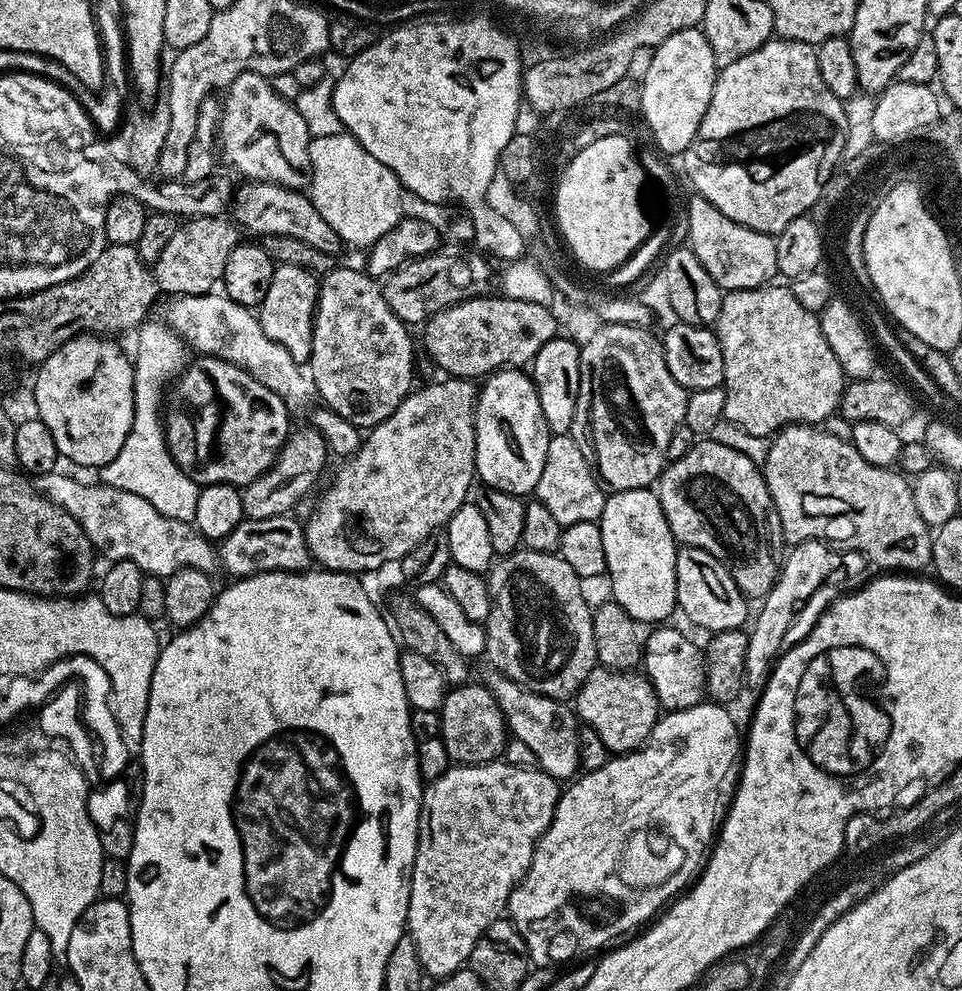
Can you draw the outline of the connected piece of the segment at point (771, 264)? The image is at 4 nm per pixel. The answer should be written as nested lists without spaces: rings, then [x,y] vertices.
[[[689,195],[686,211],[689,216],[689,234],[687,247],[692,249],[698,262],[705,267],[710,278],[724,292],[737,292],[751,288],[763,288],[777,279],[778,246],[776,236],[768,236],[765,232],[750,230],[750,226],[742,226],[734,222],[734,218],[726,218],[718,206],[714,206],[706,198]]]

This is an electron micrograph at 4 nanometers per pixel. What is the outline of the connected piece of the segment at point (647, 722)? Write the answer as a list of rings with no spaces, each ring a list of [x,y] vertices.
[[[599,666],[592,669],[586,682],[582,682],[576,691],[574,711],[579,723],[592,728],[594,734],[606,742],[612,754],[635,752],[647,740],[662,715],[660,703],[647,676],[635,671],[615,672],[612,668]]]

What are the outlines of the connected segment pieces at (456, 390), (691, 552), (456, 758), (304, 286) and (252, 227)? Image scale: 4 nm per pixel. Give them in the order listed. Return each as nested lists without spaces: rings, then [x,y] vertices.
[[[440,379],[444,380],[409,392],[390,418],[363,437],[360,449],[341,463],[344,465],[337,470],[332,485],[321,494],[308,520],[303,521],[306,546],[321,569],[367,574],[399,562],[422,538],[441,531],[469,499],[472,480],[474,484],[477,479],[474,426],[478,388],[471,380]]]
[[[681,547],[676,554],[676,602],[679,611],[692,624],[705,628],[705,633],[743,629],[749,623],[749,597],[745,596],[728,573],[727,566],[701,548]]]
[[[469,682],[449,687],[438,709],[440,741],[446,746],[449,761],[462,764],[490,764],[504,754],[510,733],[494,694],[480,682]]]
[[[277,264],[274,278],[270,278],[270,290],[266,290],[266,298],[259,304],[258,315],[260,325],[266,334],[294,362],[304,366],[312,358],[312,323],[316,317],[316,302],[320,299],[320,285],[317,277],[306,268]]]
[[[249,181],[241,183],[235,189],[230,207],[230,216],[233,221],[246,233],[252,232],[258,236],[282,236],[296,238],[306,242],[316,250],[339,255],[344,247],[344,241],[333,227],[318,213],[317,203],[303,191],[286,189],[280,184]]]

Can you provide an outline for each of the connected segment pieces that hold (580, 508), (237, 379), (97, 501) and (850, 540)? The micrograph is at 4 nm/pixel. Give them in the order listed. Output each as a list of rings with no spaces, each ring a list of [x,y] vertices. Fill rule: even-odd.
[[[572,434],[553,435],[550,446],[546,450],[546,466],[542,466],[542,478],[538,478],[538,486],[534,493],[535,499],[550,510],[552,517],[562,526],[574,522],[597,522],[604,509],[606,499],[593,461],[589,453],[575,440]]]
[[[201,355],[193,359],[180,373],[178,380],[181,384],[176,392],[176,408],[169,412],[167,409],[162,416],[164,440],[174,463],[187,472],[197,485],[245,486],[275,463],[290,435],[290,409],[284,405],[282,398],[278,398],[278,394],[274,394],[274,390],[262,386],[262,382],[258,382],[246,370],[228,364],[225,360],[217,360],[215,356]]]
[[[63,470],[47,472],[34,480],[36,491],[42,493],[54,506],[66,510],[82,526],[86,538],[92,543],[93,549],[105,556],[105,561],[129,560],[134,562],[144,573],[150,576],[167,578],[173,576],[178,570],[183,568],[193,568],[212,574],[218,568],[218,552],[210,541],[201,534],[187,520],[175,520],[150,506],[146,498],[138,498],[138,494],[130,494],[126,490],[111,488],[103,482],[84,485],[82,481],[75,480],[72,476],[67,476]]]
[[[788,424],[771,437],[772,445],[770,446],[770,452],[766,457],[762,471],[766,486],[770,490],[770,498],[778,510],[780,528],[784,531],[785,541],[789,545],[795,546],[804,543],[806,540],[823,540],[844,550],[860,552],[864,555],[864,559],[868,561],[869,565],[876,567],[877,564],[880,570],[891,570],[896,574],[916,574],[921,571],[919,568],[927,569],[932,562],[933,529],[918,514],[911,483],[899,471],[892,468],[879,468],[870,462],[866,462],[866,458],[862,458],[862,454],[858,454],[858,450],[852,445],[851,439],[844,437],[843,440],[842,437],[835,436],[832,432],[823,432],[824,430],[823,427],[810,424]]]

